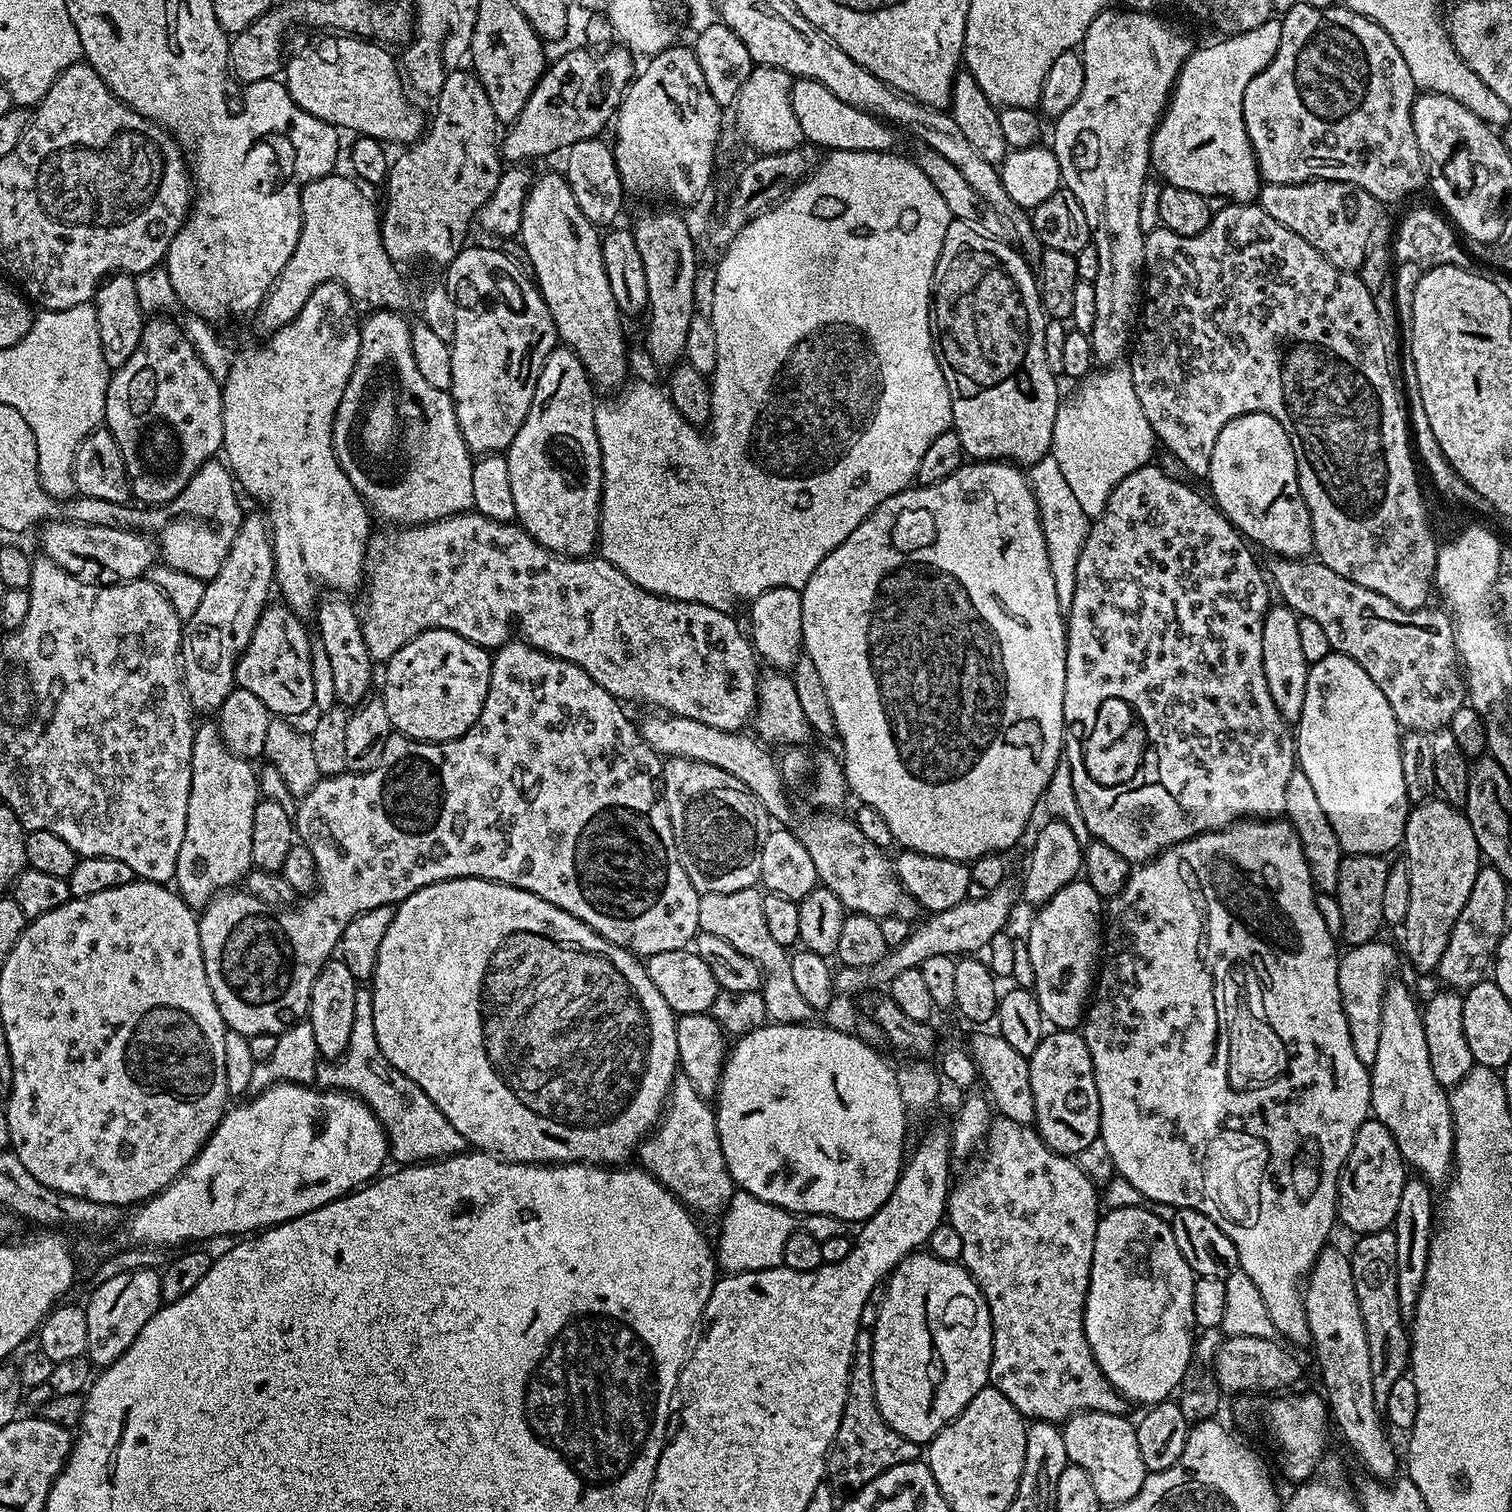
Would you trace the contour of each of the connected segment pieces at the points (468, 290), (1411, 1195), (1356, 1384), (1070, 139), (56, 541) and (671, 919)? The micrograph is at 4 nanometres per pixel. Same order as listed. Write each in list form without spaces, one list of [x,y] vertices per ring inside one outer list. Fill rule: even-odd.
[[[465,246],[447,264],[446,272],[448,272],[446,284],[450,289],[451,299],[453,301],[456,299],[456,325],[452,328],[452,336],[450,335],[450,347],[452,350],[452,386],[450,391],[454,402],[454,410],[458,414],[458,426],[462,430],[462,436],[466,438],[466,446],[471,452],[474,454],[500,454],[514,442],[514,438],[530,410],[530,402],[536,393],[538,378],[542,374],[542,366],[546,362],[548,355],[552,353],[553,348],[557,347],[558,344],[556,327],[546,302],[540,297],[540,289],[530,279],[529,273],[525,269],[524,273],[506,253],[499,252],[496,248],[471,248],[471,246]]]
[[[1419,1178],[1405,1179],[1402,1186],[1402,1198],[1398,1201],[1398,1214],[1391,1229],[1394,1242],[1398,1242],[1398,1306],[1402,1318],[1411,1321],[1418,1306],[1418,1294],[1422,1294],[1422,1282],[1426,1278],[1426,1262],[1430,1254],[1430,1242],[1434,1231],[1434,1204],[1432,1192],[1427,1180]]]
[[[1325,1246],[1318,1254],[1318,1258],[1314,1262],[1311,1272],[1306,1277],[1306,1283],[1303,1285],[1302,1291],[1304,1294],[1304,1309],[1306,1310],[1306,1322],[1310,1326],[1310,1334],[1312,1335],[1311,1345],[1316,1346],[1316,1360],[1320,1363],[1320,1380],[1324,1383],[1322,1389],[1323,1395],[1326,1397],[1326,1403],[1330,1413],[1330,1420],[1333,1425],[1340,1427],[1340,1432],[1344,1435],[1344,1440],[1348,1443],[1348,1448],[1354,1455],[1360,1459],[1360,1464],[1373,1476],[1373,1481],[1376,1482],[1392,1482],[1396,1476],[1396,1448],[1392,1445],[1392,1440],[1388,1437],[1389,1429],[1386,1427],[1385,1421],[1382,1419],[1381,1405],[1377,1404],[1374,1398],[1374,1374],[1370,1374],[1370,1346],[1366,1338],[1366,1326],[1362,1322],[1362,1314],[1358,1306],[1358,1294],[1354,1290],[1354,1274],[1352,1273],[1352,1262],[1347,1251],[1339,1252],[1333,1246]]]
[[[1105,10],[1097,14],[1094,22],[1090,22],[1082,45],[1082,51],[1084,51],[1084,57],[1082,57],[1084,66],[1082,94],[1078,94],[1078,98],[1074,101],[1074,106],[1070,106],[1070,110],[1066,110],[1062,115],[1055,117],[1054,124],[1056,124],[1056,129],[1052,132],[1052,142],[1050,142],[1050,149],[1056,155],[1058,166],[1061,170],[1063,187],[1069,188],[1074,194],[1074,198],[1078,198],[1078,202],[1082,202],[1082,210],[1086,214],[1086,222],[1090,222],[1090,230],[1092,231],[1090,243],[1098,250],[1098,278],[1092,281],[1094,298],[1090,304],[1090,308],[1093,308],[1096,313],[1092,316],[1090,339],[1093,357],[1099,363],[1101,360],[1101,365],[1104,366],[1115,365],[1121,359],[1119,356],[1123,354],[1124,347],[1126,347],[1126,352],[1130,344],[1130,333],[1137,327],[1138,317],[1142,312],[1142,273],[1144,272],[1144,238],[1146,234],[1142,230],[1142,226],[1139,225],[1139,203],[1142,202],[1143,186],[1150,180],[1148,172],[1150,173],[1150,161],[1152,158],[1152,135],[1155,134],[1156,126],[1164,114],[1164,109],[1168,107],[1168,102],[1172,98],[1172,90],[1176,86],[1176,80],[1180,77],[1182,66],[1188,61],[1188,55],[1194,50],[1194,44],[1191,44],[1182,33],[1175,32],[1166,21],[1159,20],[1161,18],[1159,15],[1135,10],[1119,11],[1111,12],[1111,10]]]
[[[53,518],[39,532],[43,555],[86,584],[118,584],[138,580],[158,560],[158,548],[153,537],[139,530],[75,524],[73,520]]]
[[[512,638],[495,649],[486,702],[469,732],[453,740],[439,742],[412,740],[409,736],[394,734],[382,749],[382,758],[378,758],[378,766],[374,766],[374,770],[345,770],[339,776],[320,779],[312,790],[299,797],[294,819],[297,837],[310,850],[316,869],[314,891],[305,895],[295,906],[273,910],[265,906],[257,896],[251,896],[247,890],[225,890],[215,896],[199,913],[206,978],[210,982],[210,990],[214,990],[214,1002],[218,1002],[225,1029],[249,1037],[279,1034],[293,1024],[301,1023],[308,1014],[314,978],[318,978],[321,966],[337,951],[348,923],[358,914],[374,910],[374,906],[399,905],[400,901],[410,894],[420,888],[437,884],[440,880],[493,880],[495,884],[509,884],[511,888],[532,892],[538,898],[566,910],[566,914],[578,918],[583,924],[602,934],[602,938],[641,958],[663,954],[665,950],[688,948],[695,941],[700,927],[698,902],[701,893],[696,891],[690,878],[686,878],[686,870],[682,870],[682,862],[678,858],[674,842],[674,830],[670,826],[670,814],[663,799],[658,798],[662,792],[662,757],[640,737],[639,727],[634,720],[632,724],[631,718],[624,713],[624,708],[625,705],[606,690],[602,690],[602,686],[598,686],[598,682],[594,682],[594,678],[590,678],[590,674],[586,674],[582,666],[546,654],[523,639]]]

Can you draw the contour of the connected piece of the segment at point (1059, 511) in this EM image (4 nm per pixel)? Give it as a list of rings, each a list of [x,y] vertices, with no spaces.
[[[1051,454],[1031,465],[1026,475],[1028,483],[1032,485],[1042,534],[1046,538],[1046,554],[1050,558],[1050,574],[1054,578],[1054,591],[1058,593],[1058,606],[1061,612],[1067,614],[1074,602],[1074,586],[1078,582],[1078,556],[1082,554],[1082,546],[1086,546],[1090,517],[1082,510],[1081,503],[1073,495],[1061,467]]]

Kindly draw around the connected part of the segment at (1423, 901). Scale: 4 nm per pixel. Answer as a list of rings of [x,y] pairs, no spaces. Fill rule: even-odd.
[[[1433,798],[1409,811],[1403,852],[1410,874],[1410,906],[1402,925],[1404,952],[1418,971],[1432,974],[1438,962],[1442,962],[1446,942],[1450,942],[1450,930],[1458,922],[1458,914],[1462,914],[1462,906],[1470,898],[1474,878],[1480,873],[1480,847],[1463,811],[1442,798]]]

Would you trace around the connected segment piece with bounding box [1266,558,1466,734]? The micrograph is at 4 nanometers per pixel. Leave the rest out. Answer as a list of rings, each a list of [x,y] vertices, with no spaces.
[[[1276,558],[1273,561],[1266,572],[1271,587],[1280,591],[1280,596],[1284,599],[1281,601],[1297,617],[1314,618],[1314,622],[1322,626],[1326,638],[1330,638],[1332,652],[1348,655],[1370,674],[1371,681],[1390,702],[1394,718],[1401,729],[1431,734],[1439,728],[1448,727],[1454,714],[1465,707],[1466,681],[1460,658],[1456,654],[1456,630],[1452,617],[1443,607],[1425,606],[1404,610],[1402,606],[1394,606],[1390,598],[1382,598],[1382,594],[1366,590],[1366,586],[1358,586],[1350,582],[1350,578],[1342,578],[1342,574],[1334,574],[1330,566],[1321,564],[1316,558]]]

